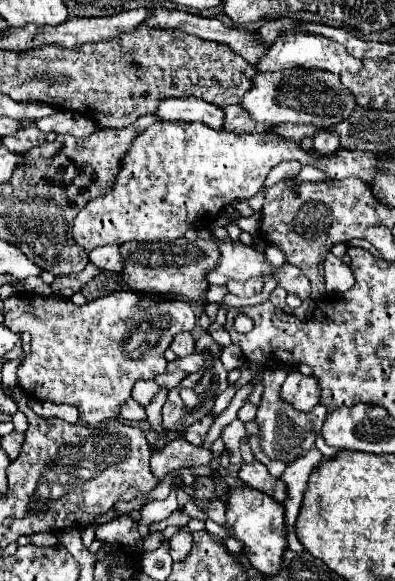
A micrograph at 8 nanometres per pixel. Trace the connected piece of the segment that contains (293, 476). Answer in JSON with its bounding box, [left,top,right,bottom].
[282,448,322,552]

